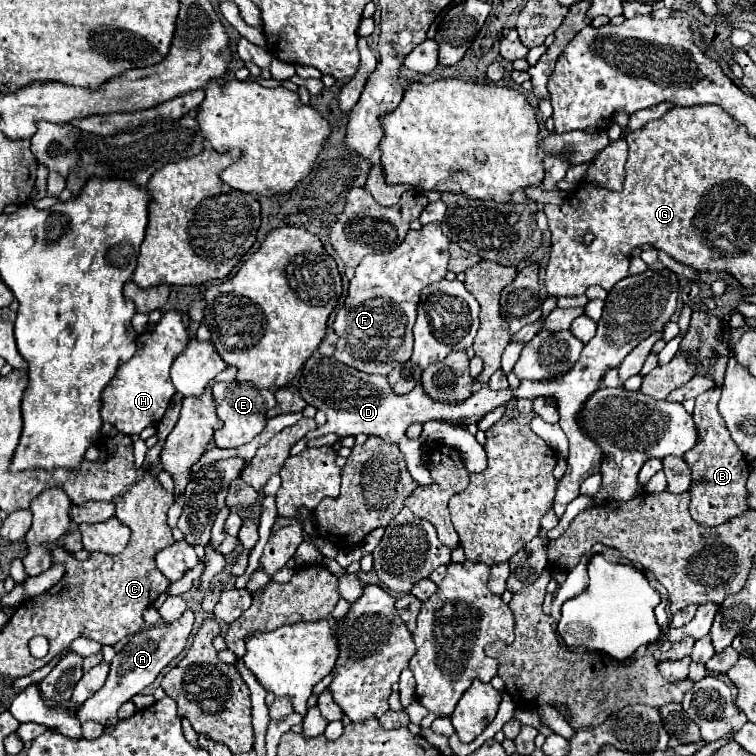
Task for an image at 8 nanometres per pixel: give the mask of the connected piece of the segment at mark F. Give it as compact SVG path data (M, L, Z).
M424 224L422 230L410 230L404 242L386 254L370 254L358 264L354 278L348 286L348 296L344 300L344 308L338 310L332 330L338 334L338 344L334 350L334 358L346 366L352 366L364 374L388 374L398 364L404 364L412 356L412 328L416 320L416 308L420 302L422 288L444 280L448 274L448 252L450 240L440 230L440 224Z

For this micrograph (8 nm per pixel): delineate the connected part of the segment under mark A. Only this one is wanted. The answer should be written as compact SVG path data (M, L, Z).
M188 608L178 620L174 620L172 624L166 626L154 626L154 628L146 628L138 634L134 634L130 638L130 642L114 656L114 660L110 662L110 674L106 678L106 684L94 694L90 696L78 710L76 716L78 720L84 724L86 720L94 720L100 722L102 726L110 726L118 722L118 708L132 700L136 694L140 694L146 686L150 686L156 676L174 660L178 658L178 654L184 650L186 640L192 632L192 624L194 624L194 612Z

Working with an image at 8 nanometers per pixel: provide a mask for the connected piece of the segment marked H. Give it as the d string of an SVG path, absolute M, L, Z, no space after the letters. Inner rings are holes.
M166 312L162 314L158 326L152 332L144 332L136 340L136 354L130 358L114 380L106 386L102 394L102 420L116 426L120 432L134 436L140 434L146 426L158 424L176 394L172 382L170 382L170 366L182 354L182 350L188 344L188 334L182 326L182 316L178 312Z

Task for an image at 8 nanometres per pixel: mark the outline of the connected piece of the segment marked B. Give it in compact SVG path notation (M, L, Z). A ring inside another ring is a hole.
M712 388L696 398L694 408L694 424L698 428L698 444L684 454L686 464L692 470L692 484L690 484L690 514L698 524L704 526L720 526L730 518L742 516L744 512L752 510L748 504L748 490L746 480L750 474L750 464L746 462L744 454L738 450L736 442L730 438L730 432L716 410L720 398L720 388Z

